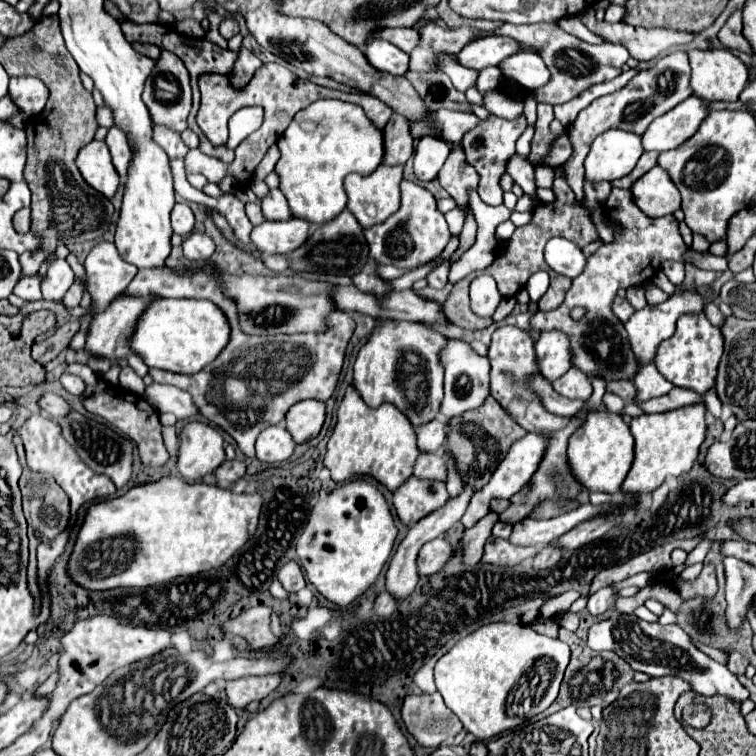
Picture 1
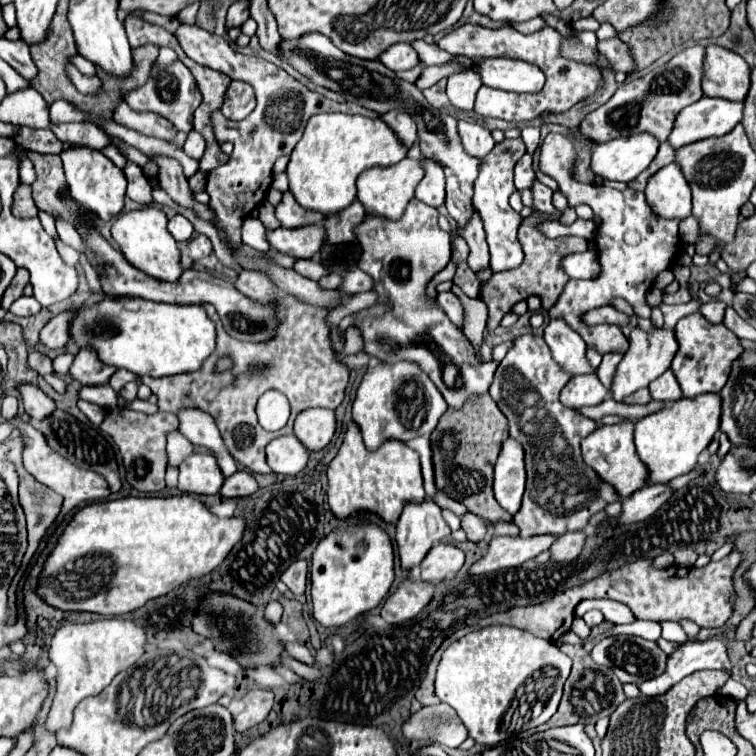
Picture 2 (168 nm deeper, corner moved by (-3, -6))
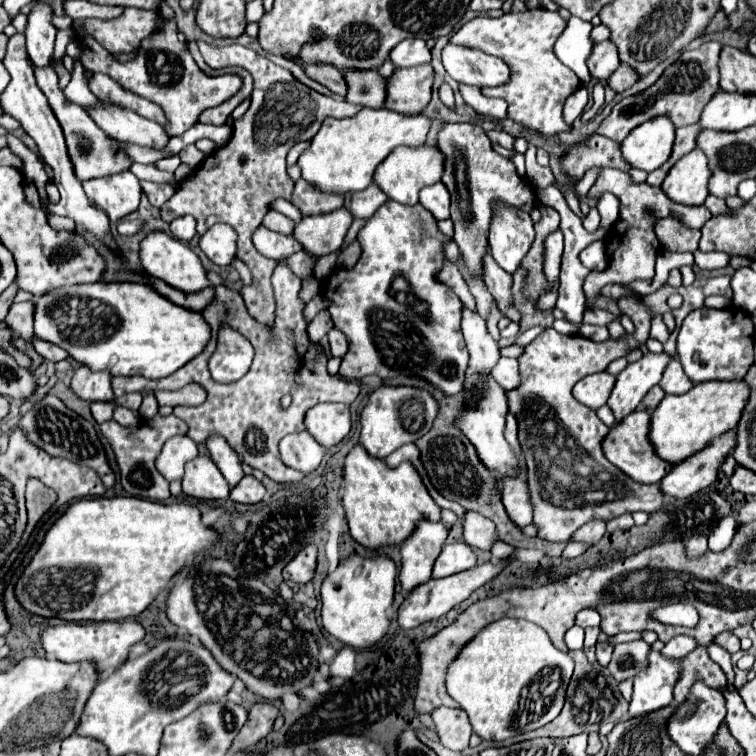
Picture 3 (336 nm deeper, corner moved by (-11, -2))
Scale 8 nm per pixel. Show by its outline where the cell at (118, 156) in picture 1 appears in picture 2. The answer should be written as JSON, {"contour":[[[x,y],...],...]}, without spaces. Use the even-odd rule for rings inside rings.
{"contour":[[[128,162],[128,168],[124,168],[124,176],[128,180],[128,196],[138,204],[150,204],[152,202],[152,188],[142,174],[142,168]]]}

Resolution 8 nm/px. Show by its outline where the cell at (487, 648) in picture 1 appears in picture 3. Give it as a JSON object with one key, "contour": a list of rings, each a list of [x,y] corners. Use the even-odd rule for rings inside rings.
{"contour":[[[500,618],[488,628],[482,628],[462,650],[446,672],[448,694],[468,712],[474,732],[484,740],[506,740],[516,734],[512,728],[514,712],[518,710],[520,692],[528,682],[540,674],[542,668],[562,668],[562,684],[568,686],[574,660],[558,650],[548,634],[528,622],[518,618]]]}

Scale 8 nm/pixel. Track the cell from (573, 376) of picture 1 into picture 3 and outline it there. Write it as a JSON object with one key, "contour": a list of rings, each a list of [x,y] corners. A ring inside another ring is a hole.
{"contour":[[[598,372],[598,374],[590,374],[586,378],[582,378],[576,386],[574,386],[574,398],[582,404],[586,404],[592,410],[598,410],[600,406],[606,404],[612,388],[614,388],[616,378],[608,372]]]}

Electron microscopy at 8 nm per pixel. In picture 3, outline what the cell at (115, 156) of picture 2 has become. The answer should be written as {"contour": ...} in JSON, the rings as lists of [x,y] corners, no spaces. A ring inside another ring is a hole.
{"contour":[[[134,162],[132,168],[130,168],[138,180],[152,180],[152,182],[170,182],[174,178],[174,174],[168,174],[168,172],[160,172],[154,164],[138,164]]]}

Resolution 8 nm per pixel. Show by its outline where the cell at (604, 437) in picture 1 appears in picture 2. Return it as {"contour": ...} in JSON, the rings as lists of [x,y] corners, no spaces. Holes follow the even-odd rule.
{"contour":[[[622,420],[622,422],[612,424],[612,426],[602,424],[590,436],[586,436],[582,440],[582,456],[584,456],[584,462],[590,468],[594,468],[596,474],[602,480],[608,480],[608,484],[612,484],[620,492],[622,498],[628,498],[636,490],[640,490],[642,486],[646,486],[648,474],[650,474],[648,466],[636,454],[632,434],[634,434],[634,422],[632,420]]]}

